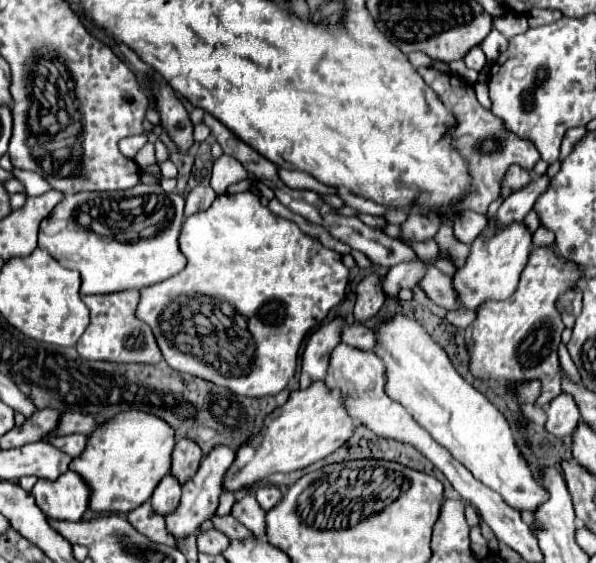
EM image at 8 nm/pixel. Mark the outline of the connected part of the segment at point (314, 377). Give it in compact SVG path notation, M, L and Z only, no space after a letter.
M335 316L333 320L321 324L315 332L311 332L301 358L301 388L307 388L309 384L327 376L331 350L341 342L341 330L345 324L347 322L343 316Z

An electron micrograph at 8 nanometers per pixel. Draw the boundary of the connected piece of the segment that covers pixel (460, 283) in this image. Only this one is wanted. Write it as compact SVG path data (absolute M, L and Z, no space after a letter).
M489 220L483 232L471 244L467 264L453 276L453 286L457 290L457 296L461 298L461 304L475 310L485 300L509 298L509 294L513 294L513 290L517 288L523 268L527 266L531 246L531 232L523 222L511 222L507 226L501 226L495 220Z

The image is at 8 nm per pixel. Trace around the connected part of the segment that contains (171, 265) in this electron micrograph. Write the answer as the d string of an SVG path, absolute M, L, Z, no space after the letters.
M137 184L135 188L117 190L117 192L81 192L81 194L65 196L63 202L59 202L53 208L49 218L45 218L41 222L41 228L39 228L39 248L45 248L53 258L57 258L57 262L61 262L61 266L81 272L81 292L83 294L111 294L111 292L123 292L123 290L133 290L133 288L135 290L143 290L143 288L153 286L153 284L165 280L165 278L171 278L171 276L179 274L187 266L187 258L183 256L183 252L179 248L179 232L181 232L181 226L185 222L183 208L185 208L185 200L177 192L169 192L167 194L161 186L149 186L149 184Z

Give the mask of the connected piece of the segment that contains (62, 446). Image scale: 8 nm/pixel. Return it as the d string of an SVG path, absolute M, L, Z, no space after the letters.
M67 434L67 436L49 438L49 442L53 442L53 446L57 446L59 450L65 450L71 456L79 456L79 454L83 454L83 450L87 446L87 436L83 436L83 434Z

